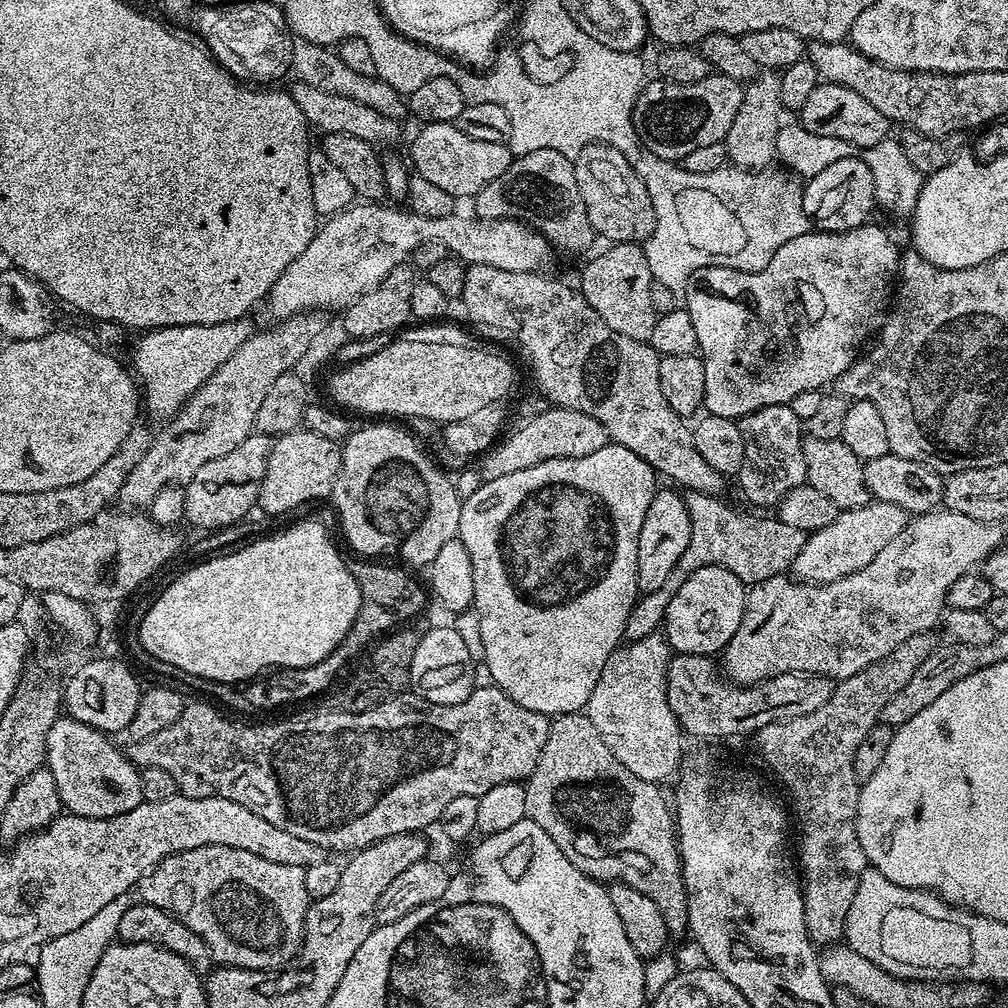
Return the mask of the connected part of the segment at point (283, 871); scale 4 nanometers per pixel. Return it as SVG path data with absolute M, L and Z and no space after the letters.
M207 844L186 850L155 864L138 885L138 896L150 906L166 910L181 920L212 952L217 965L250 970L280 970L299 957L304 942L304 923L310 903L306 894L306 874L298 866L282 866L270 858L258 858L250 850Z

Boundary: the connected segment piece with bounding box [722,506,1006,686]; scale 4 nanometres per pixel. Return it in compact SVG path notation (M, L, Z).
M941 506L930 512L913 515L909 519L908 525L902 530L902 534L894 537L883 550L878 550L878 555L874 557L874 562L870 562L870 566L866 566L854 574L846 574L846 578L838 578L834 582L826 582L825 584L809 584L781 574L766 578L760 584L751 585L746 592L742 622L738 626L738 630L734 630L734 638L730 638L730 642L724 647L722 653L722 659L724 659L724 664L722 663L723 675L734 684L747 686L761 684L763 680L769 680L778 674L786 674L787 672L813 672L819 676L829 676L834 682L839 682L858 674L858 670L866 670L866 666L886 658L886 654L890 654L890 650L902 646L902 642L906 642L906 638L914 638L914 634L931 632L937 627L935 624L941 623L942 613L946 608L945 600L951 586L958 581L958 578L971 573L977 566L983 565L988 555L1005 543L1004 527L1003 523L978 522L978 518L970 518L966 514L954 514L954 510Z

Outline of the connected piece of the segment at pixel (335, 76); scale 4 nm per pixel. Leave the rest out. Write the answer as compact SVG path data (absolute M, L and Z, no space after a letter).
M295 37L289 73L297 83L317 86L327 93L352 98L356 102L370 106L371 109L377 110L378 113L384 114L386 117L400 120L404 114L407 115L408 108L401 93L396 92L382 79L355 73L350 66L346 66L342 62L339 53L327 45L314 44L309 40Z

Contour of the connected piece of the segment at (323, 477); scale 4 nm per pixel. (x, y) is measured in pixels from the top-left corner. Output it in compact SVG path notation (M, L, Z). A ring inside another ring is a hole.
M297 430L273 439L266 474L260 487L259 507L268 512L288 512L299 504L331 497L332 487L340 473L341 445L313 432Z

